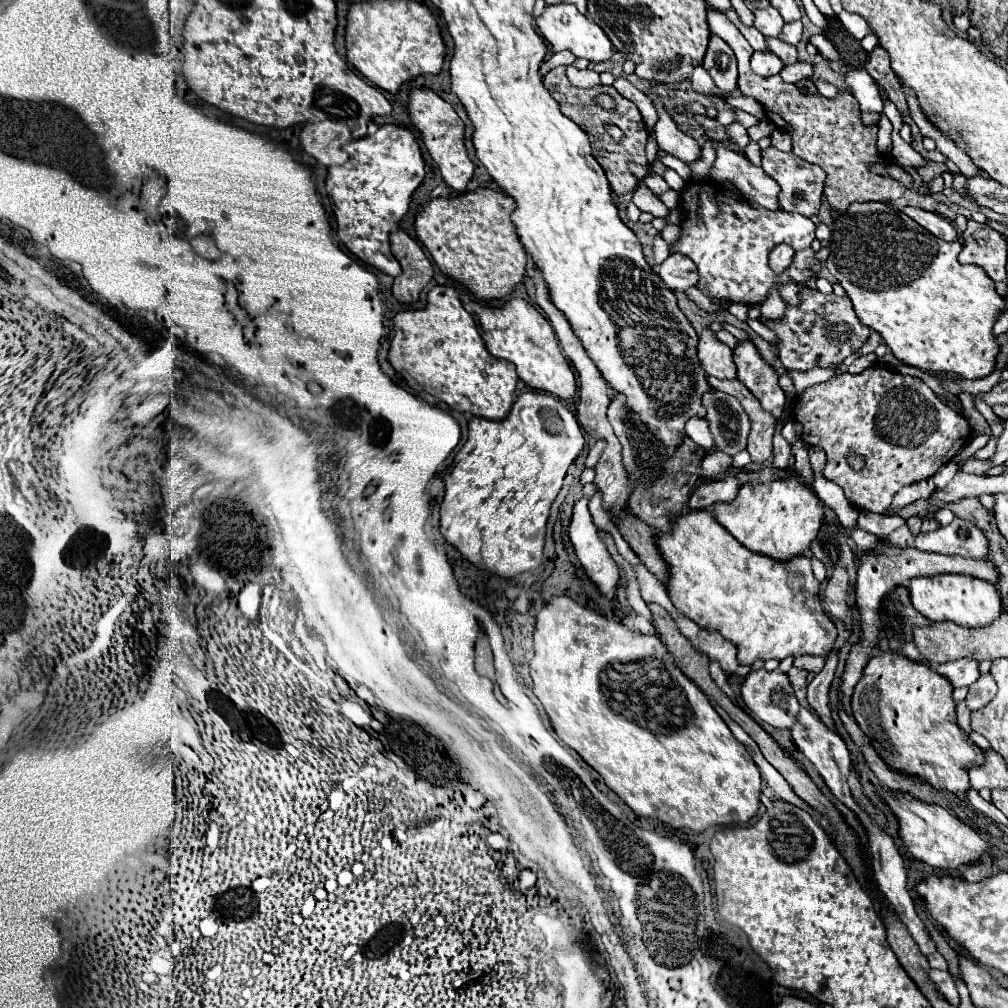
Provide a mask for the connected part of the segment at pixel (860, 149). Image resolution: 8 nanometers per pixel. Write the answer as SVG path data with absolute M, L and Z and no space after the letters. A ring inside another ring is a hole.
M708 7L708 25L710 33L722 37L738 59L738 87L744 95L754 97L760 101L766 109L766 115L782 131L790 133L792 137L792 149L794 155L822 167L826 171L826 183L824 183L824 195L828 197L830 205L836 211L846 211L850 203L854 201L894 201L902 197L904 185L894 181L886 175L874 175L868 165L874 161L880 161L880 153L876 151L876 133L878 125L864 127L860 123L858 103L850 95L850 91L840 91L838 97L826 99L822 95L806 95L796 89L796 85L790 85L782 81L780 75L776 77L760 77L750 69L750 57L754 49L744 39L744 35L732 25L732 21L722 11L712 11Z

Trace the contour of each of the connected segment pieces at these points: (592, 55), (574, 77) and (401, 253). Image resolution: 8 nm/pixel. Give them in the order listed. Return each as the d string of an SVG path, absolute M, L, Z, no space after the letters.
M556 3L556 5L546 5L542 15L536 17L536 27L540 35L546 39L548 45L552 45L554 51L572 51L576 57L588 59L588 61L606 61L612 55L612 43L606 37L606 33L588 17L578 13L576 5L572 3Z
M568 65L566 75L568 75L570 83L576 85L576 87L594 87L594 85L600 83L598 73L592 71L592 69L578 69L574 65Z
M404 231L390 233L390 247L402 265L402 275L394 279L392 295L400 303L414 303L418 301L420 291L430 283L434 267L424 255L422 247Z

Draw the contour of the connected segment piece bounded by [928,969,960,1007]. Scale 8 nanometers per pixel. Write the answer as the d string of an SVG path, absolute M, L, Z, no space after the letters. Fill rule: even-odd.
M930 969L930 979L934 981L936 989L952 1003L952 1005L960 1005L960 995L958 995L958 989L956 989L956 983L952 979L952 975L948 971L940 971L940 969Z

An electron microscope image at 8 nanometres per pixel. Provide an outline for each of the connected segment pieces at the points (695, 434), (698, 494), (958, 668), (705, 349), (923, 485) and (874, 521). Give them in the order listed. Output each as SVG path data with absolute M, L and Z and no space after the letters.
M690 417L686 423L686 435L690 435L700 447L710 449L710 431L704 417Z
M728 475L720 481L704 481L690 497L690 509L710 509L718 501L732 501L738 491L738 477Z
M956 659L956 661L948 661L944 665L938 665L936 669L940 675L944 675L954 689L958 687L968 687L972 685L978 677L980 677L980 671L978 671L978 661L974 659Z
M710 329L700 333L698 359L704 371L716 379L736 379L736 365L732 361L732 349L718 341Z
M924 479L924 481L920 481L920 483L908 485L908 487L904 487L902 491L896 493L896 499L892 501L890 509L896 511L896 509L900 509L900 507L904 507L904 505L910 505L910 503L914 503L914 501L918 501L918 499L926 499L926 497L930 497L930 495L934 493L934 489L936 489L936 487L934 487L934 481L932 481L932 479Z
M860 513L858 525L870 533L876 533L878 537L888 537L894 529L904 525L904 519L900 515L878 515L878 513Z

